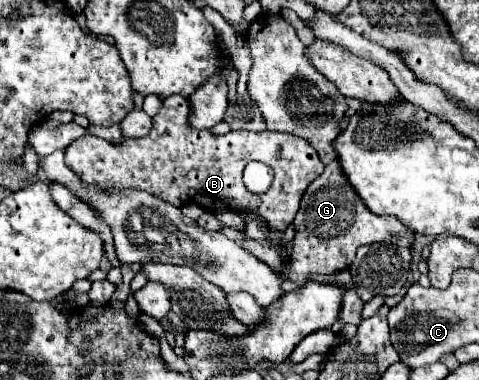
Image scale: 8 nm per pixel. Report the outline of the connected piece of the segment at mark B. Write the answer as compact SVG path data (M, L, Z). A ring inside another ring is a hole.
M170 96L162 102L160 112L152 118L154 124L152 124L150 134L146 134L144 138L136 138L136 140L124 140L122 144L110 144L98 136L80 138L78 142L70 144L66 150L66 166L86 186L96 186L106 192L118 192L118 190L130 190L130 188L146 190L148 194L154 194L156 198L168 204L174 204L178 208L182 208L184 204L198 204L210 210L212 214L222 212L222 210L254 212L260 218L264 218L264 222L272 230L284 232L292 224L298 212L298 206L300 206L300 198L306 192L308 184L314 182L324 170L324 164L318 158L316 150L306 140L294 138L286 132L264 130L264 132L228 132L224 136L214 136L208 130L190 128L188 114L190 114L188 100L182 96ZM252 160L260 160L274 170L274 182L264 194L248 192L248 188L242 182L244 166Z

